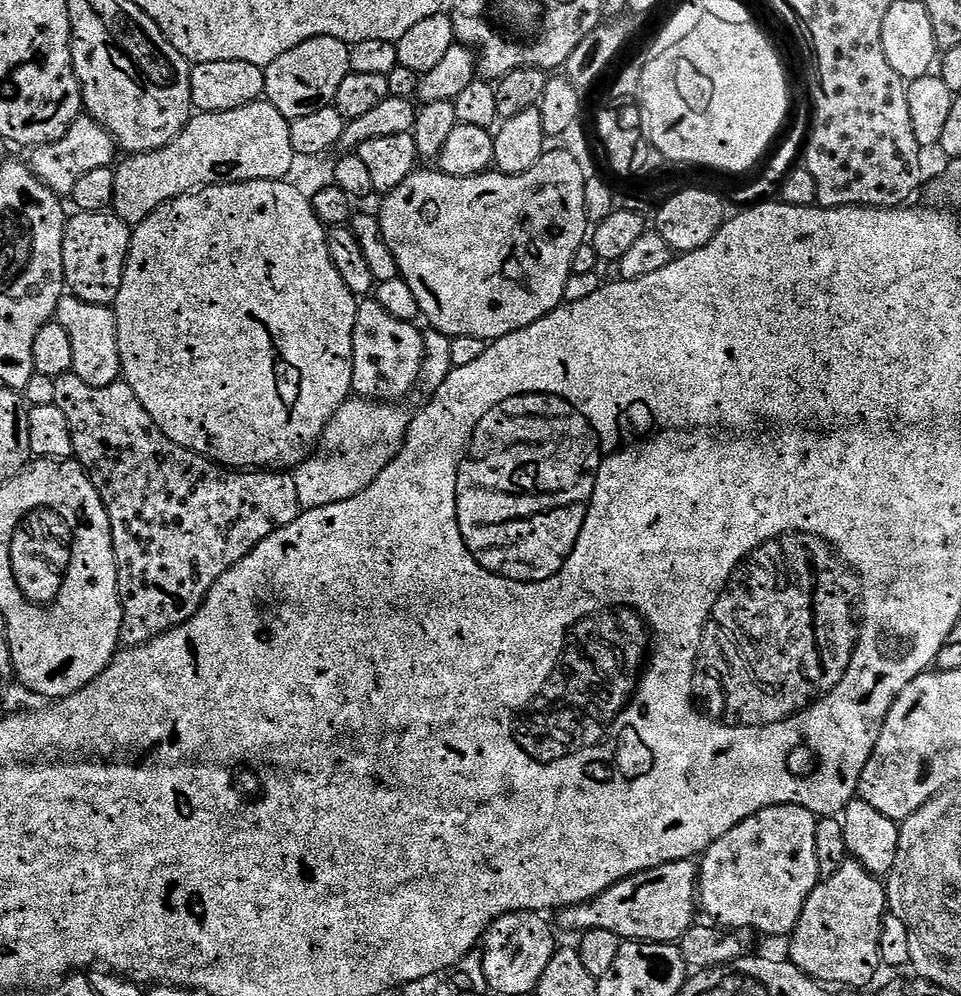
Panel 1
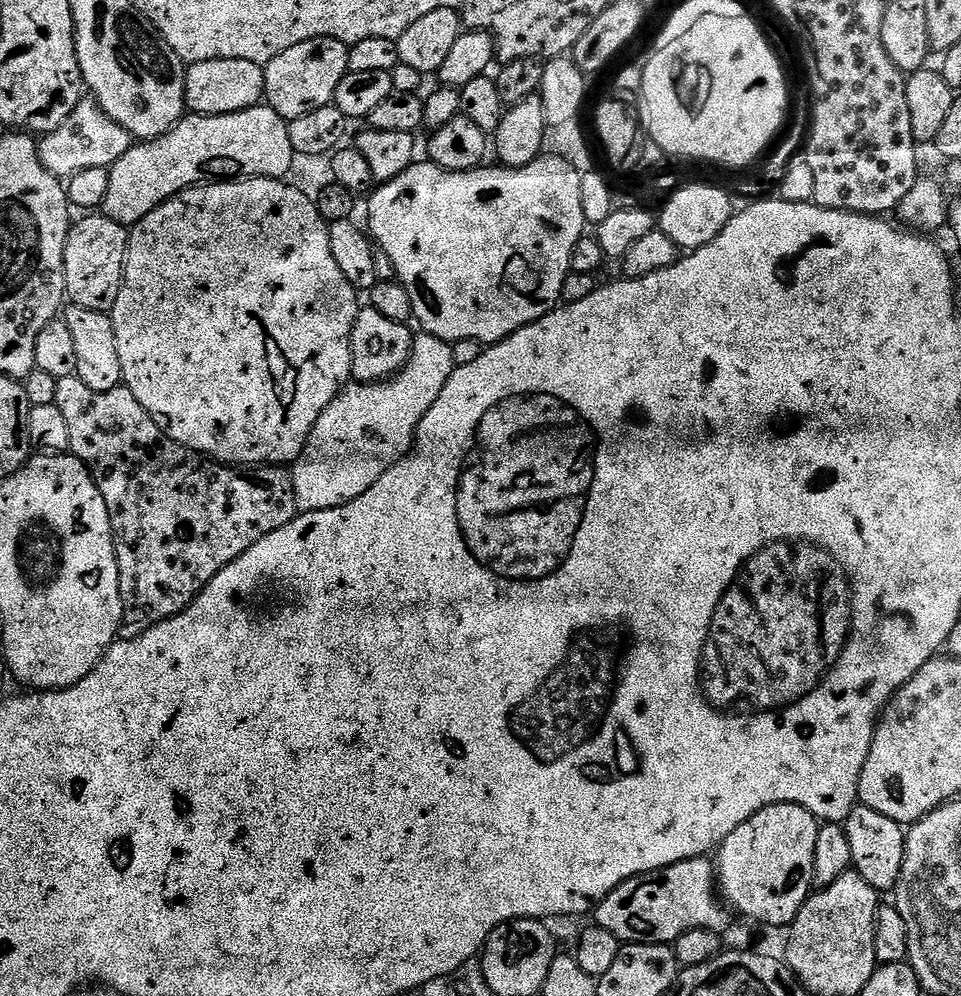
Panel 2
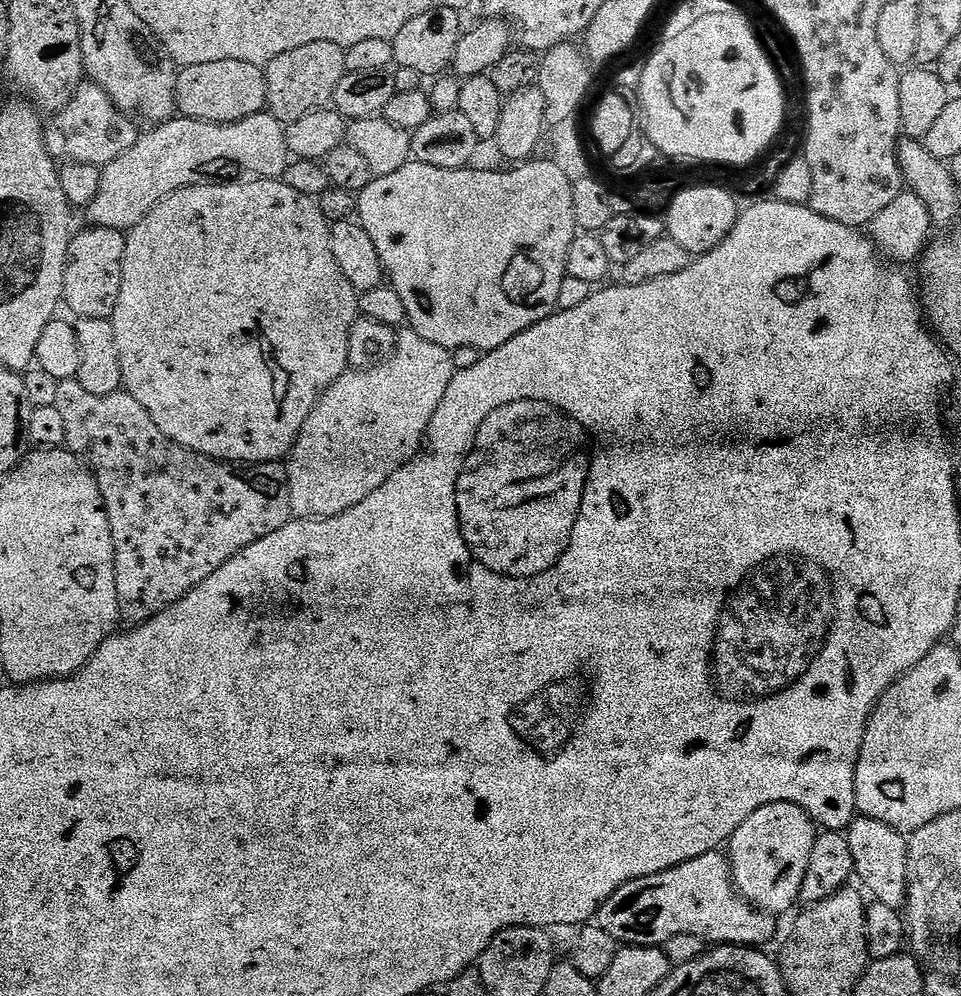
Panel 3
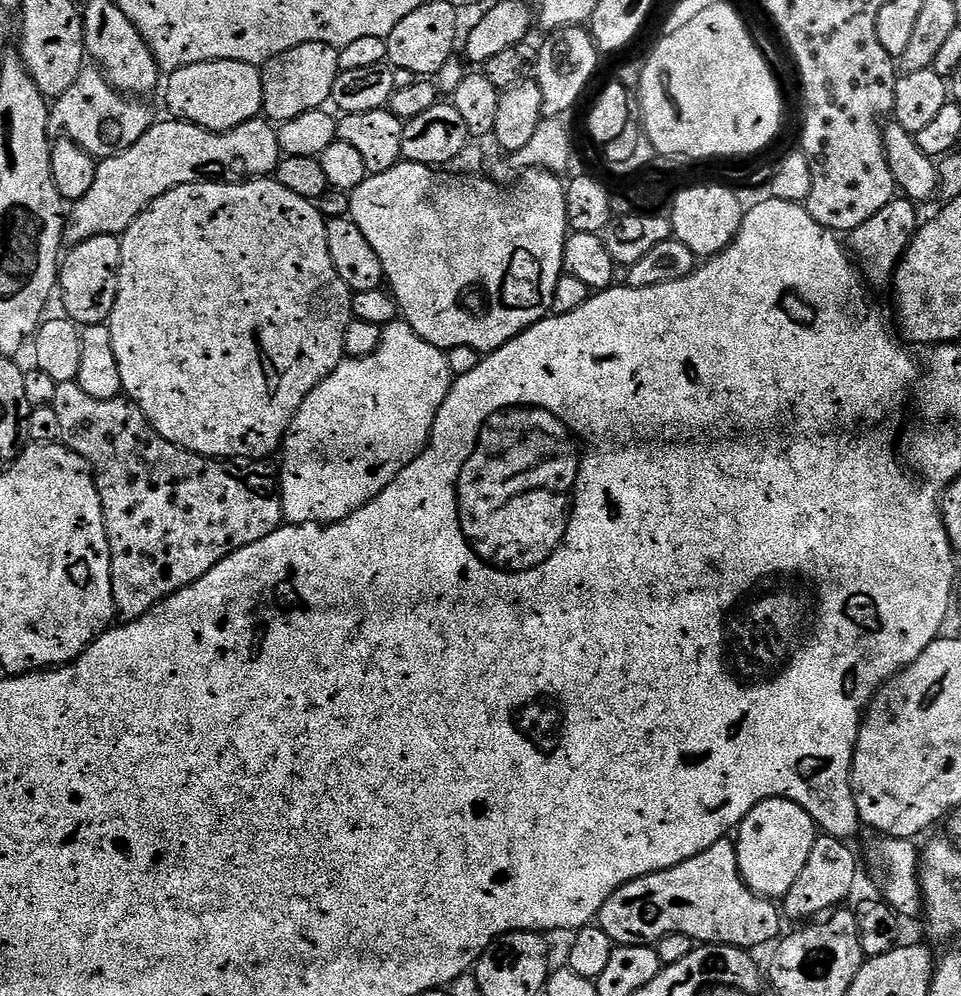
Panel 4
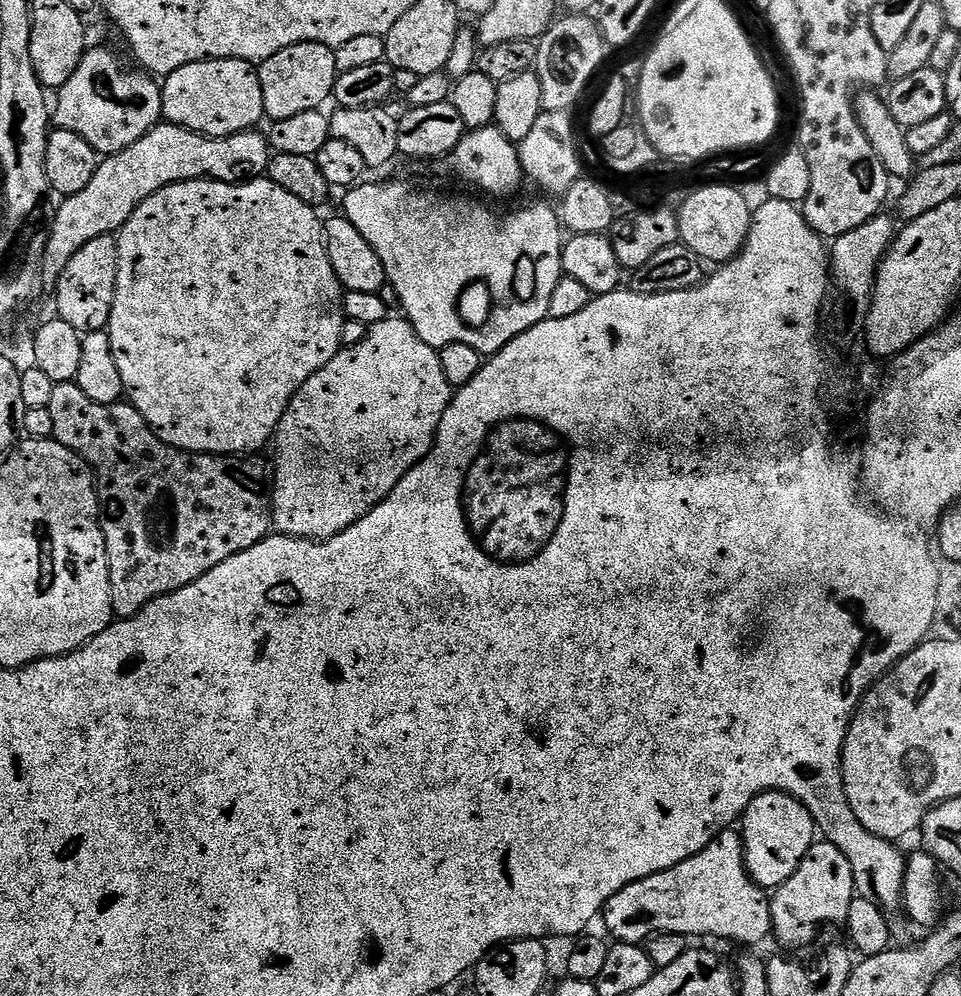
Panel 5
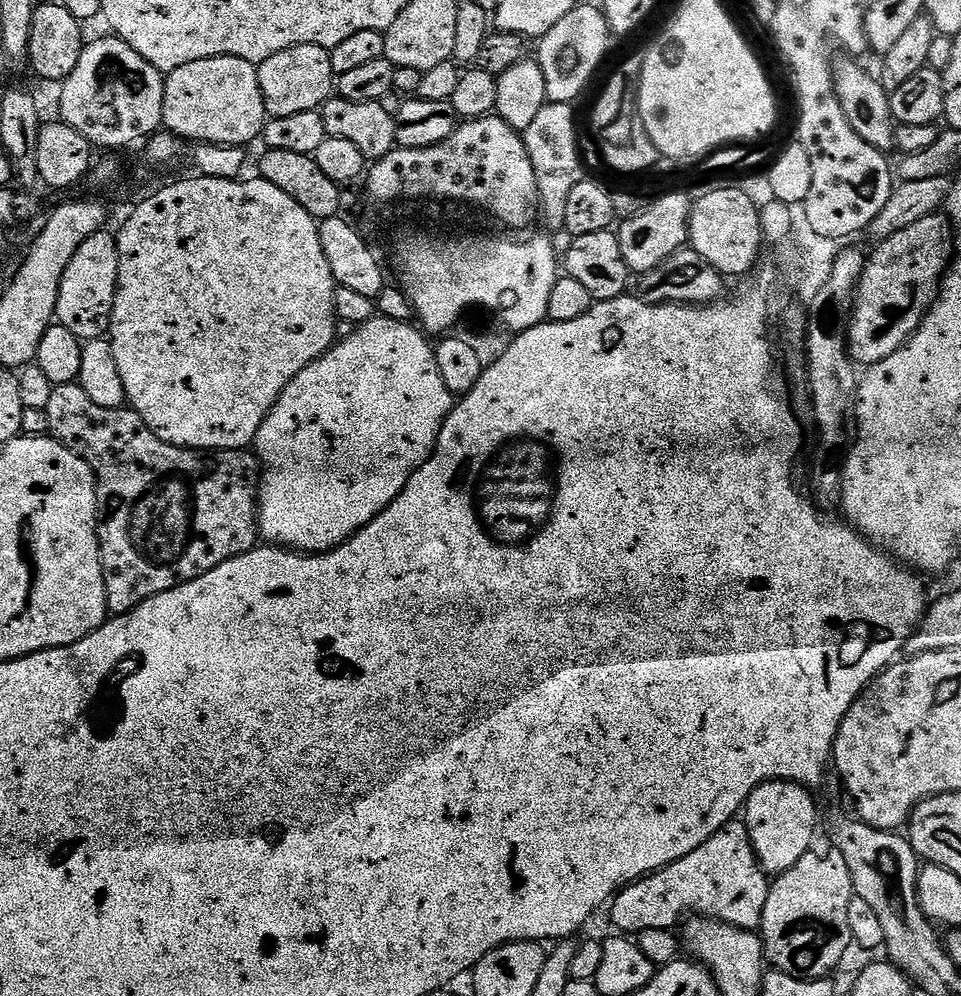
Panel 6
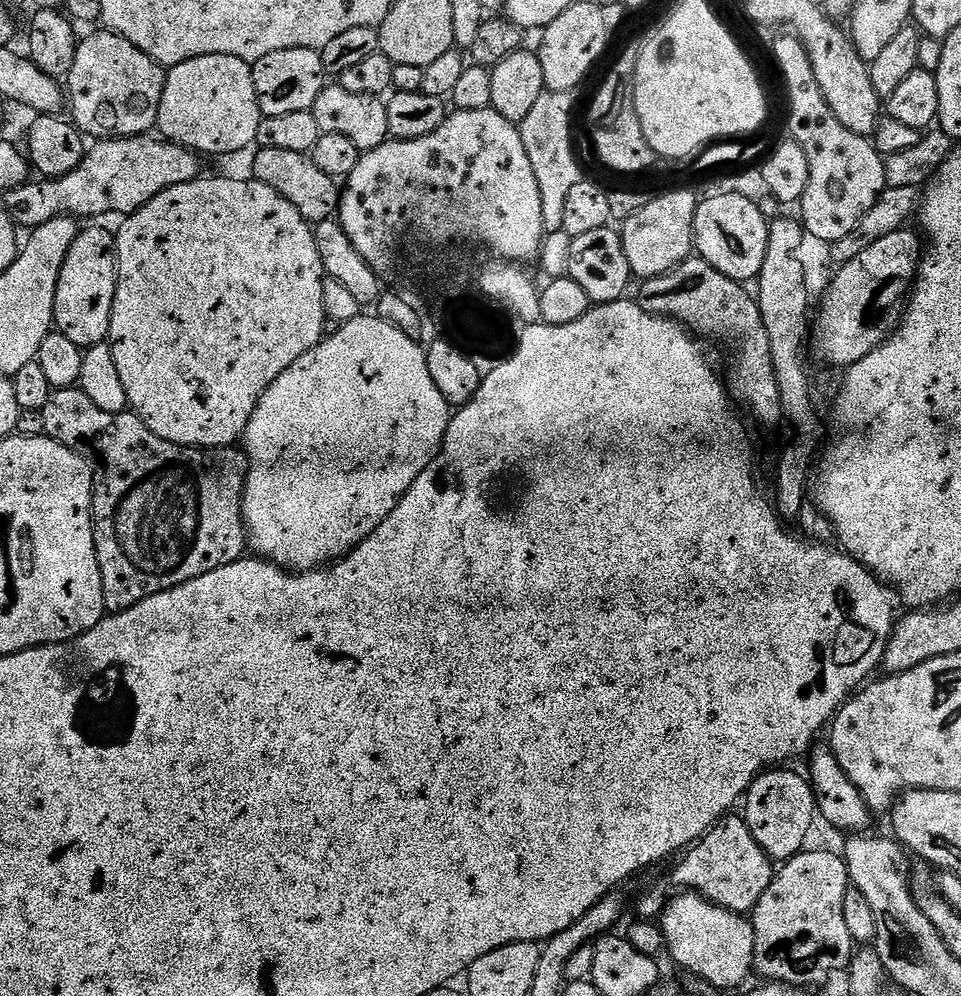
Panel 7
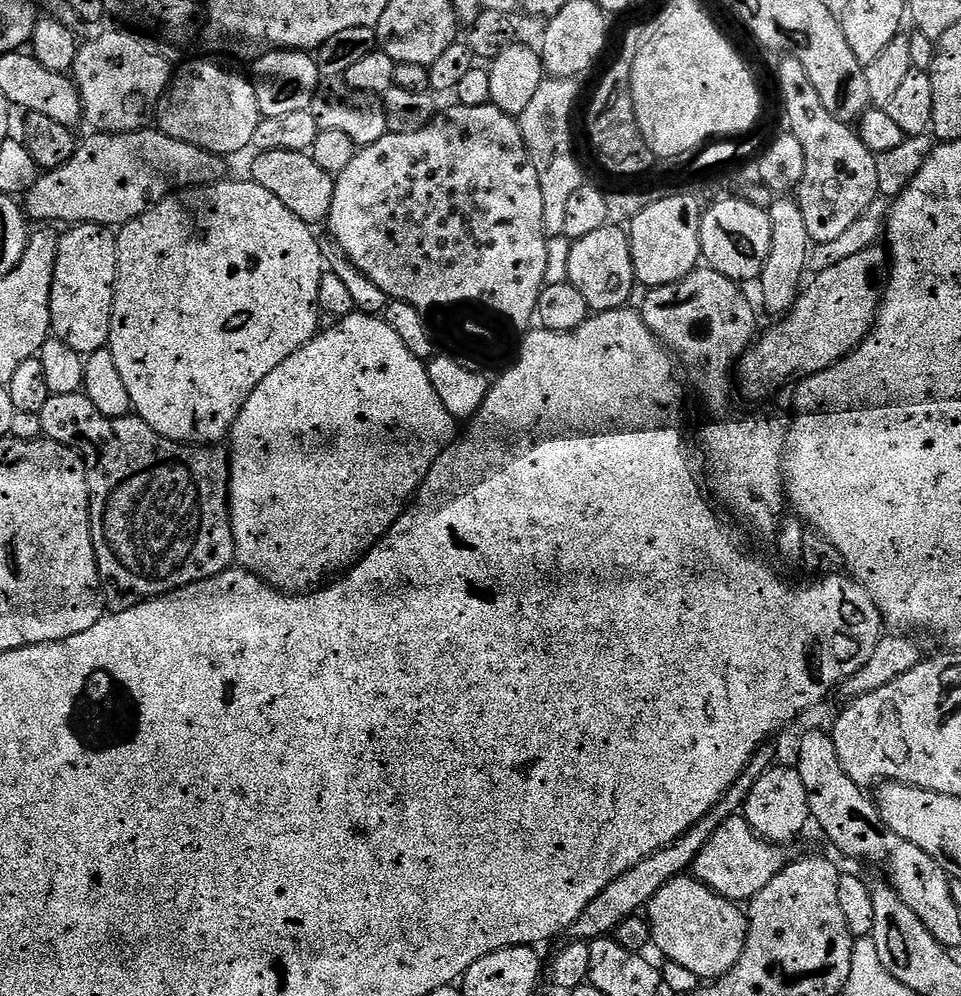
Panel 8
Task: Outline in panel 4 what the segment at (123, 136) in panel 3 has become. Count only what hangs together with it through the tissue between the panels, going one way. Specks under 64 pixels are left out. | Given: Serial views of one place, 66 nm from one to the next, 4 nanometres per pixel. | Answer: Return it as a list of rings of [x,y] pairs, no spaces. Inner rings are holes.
[[[86,66],[78,74],[74,86],[51,101],[48,135],[74,142],[97,158],[113,156],[134,146],[134,142],[138,142],[138,138],[142,138],[142,134],[152,127],[154,117],[144,103],[143,99],[117,92],[99,68]]]

